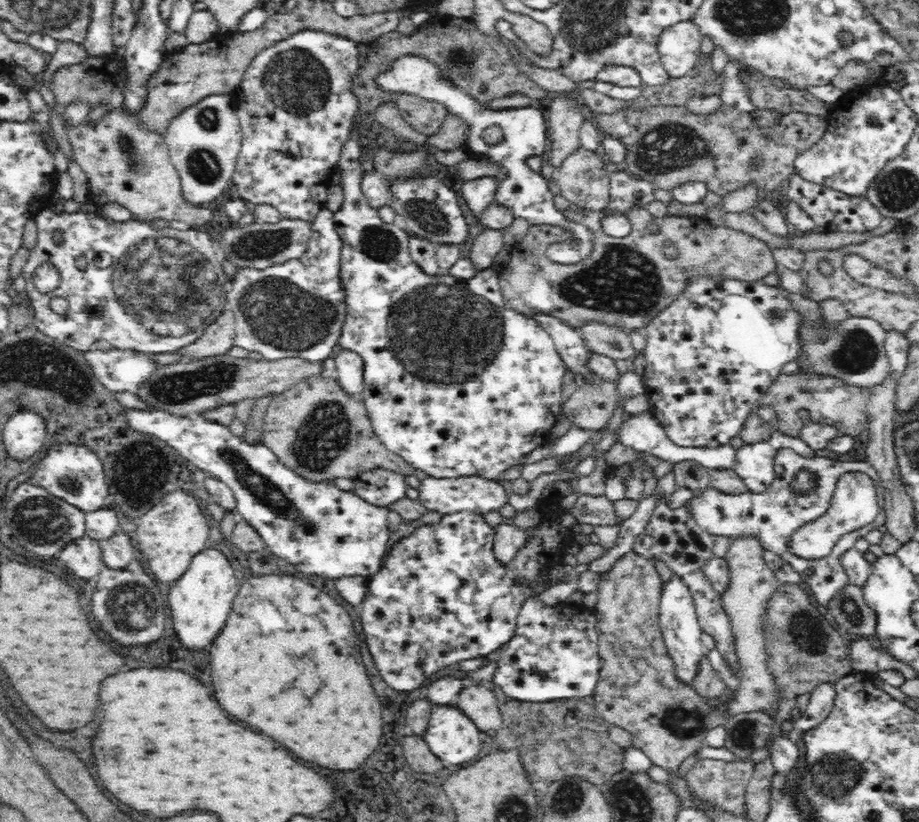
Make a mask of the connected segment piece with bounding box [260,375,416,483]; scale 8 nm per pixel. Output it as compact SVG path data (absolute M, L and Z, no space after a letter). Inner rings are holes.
M317 375L276 394L267 407L260 443L269 448L284 466L310 482L328 483L336 478L354 479L376 468L392 470L400 474L404 472L405 477L416 474L416 469L412 468L409 462L386 450L386 446L382 445L382 441L374 432L364 402L356 400L352 394L344 391L337 378L323 378Z

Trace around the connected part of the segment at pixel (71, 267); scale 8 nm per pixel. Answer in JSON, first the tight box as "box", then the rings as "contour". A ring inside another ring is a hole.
{"box":[22,206,230,355],"contour":[[[50,206],[40,209],[34,220],[37,239],[22,272],[26,277],[25,294],[34,308],[34,326],[60,344],[88,352],[96,340],[106,340],[113,348],[122,350],[151,355],[175,354],[197,342],[205,328],[216,322],[227,307],[224,293],[229,288],[230,278],[217,261],[213,237],[205,228],[156,230],[143,220],[118,222],[100,218],[82,208],[76,212],[54,212]],[[56,234],[60,234],[60,242],[56,242]],[[78,258],[86,260],[85,269],[76,268]],[[42,264],[53,266],[59,274],[58,286],[45,293],[40,292],[34,283],[34,272]],[[54,297],[68,301],[64,314],[56,314],[50,308],[50,300]]]}

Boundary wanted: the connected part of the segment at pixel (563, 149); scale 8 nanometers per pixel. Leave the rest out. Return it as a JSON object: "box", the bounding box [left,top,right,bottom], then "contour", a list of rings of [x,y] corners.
{"box":[544,96,584,168],"contour":[[[560,96],[550,100],[550,106],[544,109],[547,120],[547,130],[552,146],[548,154],[548,163],[556,168],[560,163],[579,148],[580,128],[584,121],[582,106],[576,102],[576,98]]]}

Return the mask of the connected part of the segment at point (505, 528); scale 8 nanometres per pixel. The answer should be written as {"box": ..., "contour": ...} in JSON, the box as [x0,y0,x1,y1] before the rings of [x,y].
{"box":[493,523,531,564],"contour":[[[499,523],[494,528],[493,546],[499,562],[508,564],[521,549],[528,547],[531,537],[527,530],[521,530],[514,524]]]}

